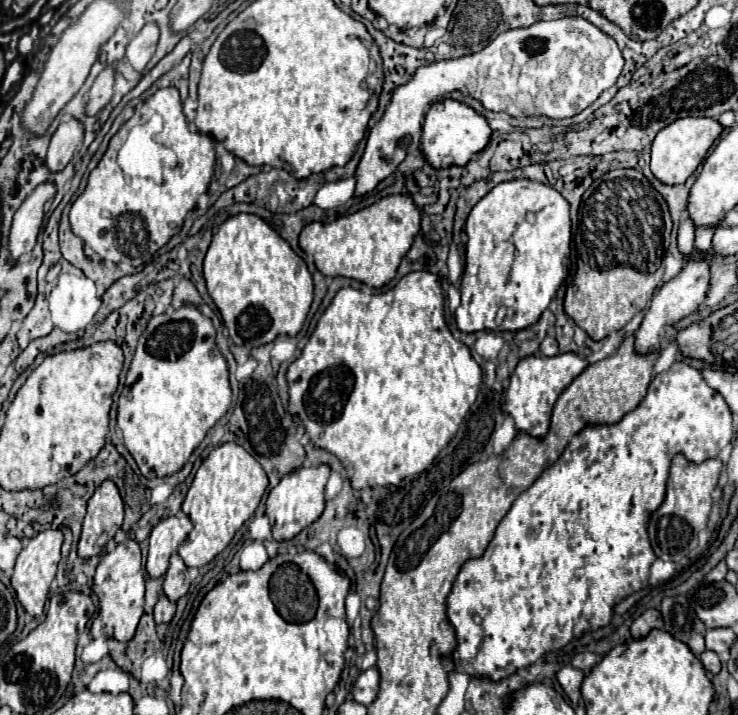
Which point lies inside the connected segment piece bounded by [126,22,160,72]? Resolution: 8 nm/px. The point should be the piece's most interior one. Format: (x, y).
(140, 50)

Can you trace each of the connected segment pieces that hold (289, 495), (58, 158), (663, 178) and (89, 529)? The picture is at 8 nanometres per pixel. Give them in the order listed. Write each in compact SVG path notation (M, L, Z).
M326 464L300 468L290 474L286 474L278 486L274 486L266 500L266 514L270 518L272 536L274 540L286 540L294 538L304 526L312 524L324 510L324 486L330 476L330 468Z
M68 118L64 122L60 122L58 130L52 136L48 154L46 154L46 166L52 172L62 170L74 156L74 150L78 148L78 144L84 140L84 126L80 120L76 118Z
M680 118L662 128L652 142L652 174L664 184L682 184L702 164L714 140L722 134L722 126L714 118Z
M112 480L102 482L94 496L88 500L88 510L82 524L82 534L78 542L78 556L92 558L98 556L106 540L114 538L124 520L124 504L118 488Z

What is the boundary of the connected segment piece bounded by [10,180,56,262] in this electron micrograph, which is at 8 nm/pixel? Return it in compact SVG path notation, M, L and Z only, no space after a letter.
M46 180L24 200L12 220L10 230L10 256L16 262L22 254L28 254L38 238L42 220L44 220L44 206L54 198L56 182Z

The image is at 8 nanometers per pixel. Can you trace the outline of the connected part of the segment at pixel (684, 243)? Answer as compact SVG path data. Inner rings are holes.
M684 214L680 220L680 228L678 228L678 252L682 256L690 256L692 254L692 242L694 242L692 220L686 218L686 214Z

